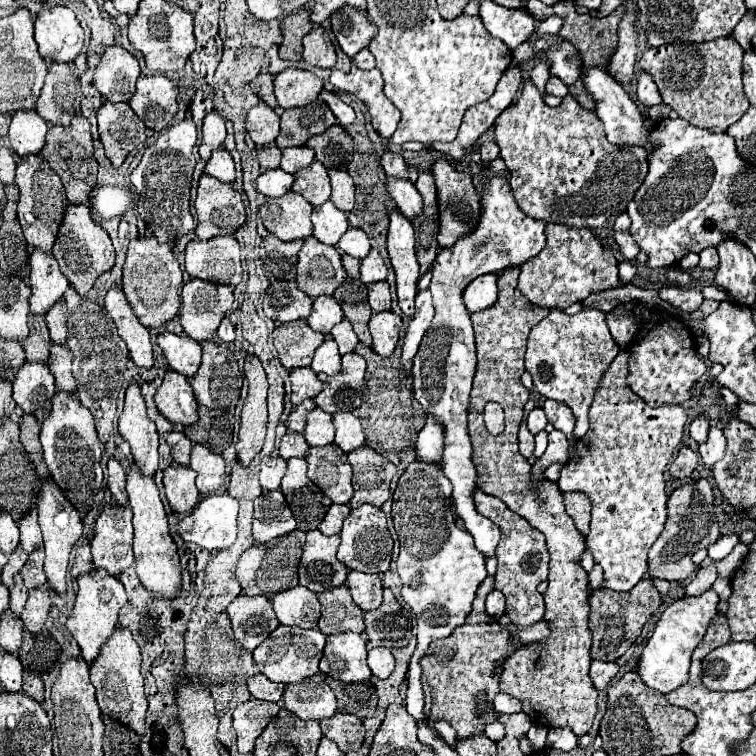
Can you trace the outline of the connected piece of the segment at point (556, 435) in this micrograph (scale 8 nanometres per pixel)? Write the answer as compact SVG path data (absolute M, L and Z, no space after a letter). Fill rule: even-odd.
M552 430L548 434L548 448L546 448L546 452L532 466L532 482L538 482L538 480L546 478L544 470L548 466L552 466L556 462L566 464L568 458L570 458L570 454L568 454L568 438L562 432Z

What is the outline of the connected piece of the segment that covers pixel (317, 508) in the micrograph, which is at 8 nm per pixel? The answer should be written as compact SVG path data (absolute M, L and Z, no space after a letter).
M290 458L280 486L294 518L298 520L298 530L304 532L318 528L330 508L330 498L326 498L322 490L310 482L306 468L308 464L304 458Z

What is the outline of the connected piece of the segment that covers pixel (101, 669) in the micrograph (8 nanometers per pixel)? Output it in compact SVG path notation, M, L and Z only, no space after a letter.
M116 626L112 636L102 644L98 658L90 664L90 682L96 688L96 700L102 714L124 722L142 736L148 702L144 696L144 678L140 674L140 648L128 628Z

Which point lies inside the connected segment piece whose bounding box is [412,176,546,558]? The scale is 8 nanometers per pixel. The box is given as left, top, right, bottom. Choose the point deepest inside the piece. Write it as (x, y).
(504, 237)

